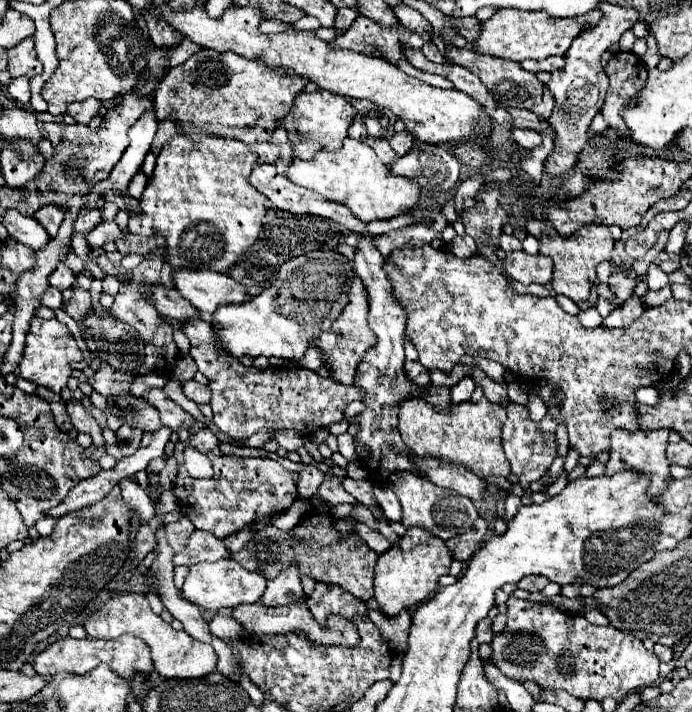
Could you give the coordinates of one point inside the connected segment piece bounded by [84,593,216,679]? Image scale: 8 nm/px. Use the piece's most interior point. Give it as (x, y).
(176, 655)

